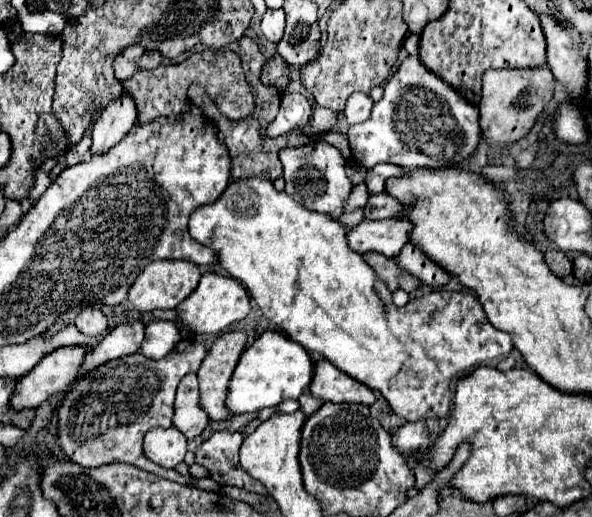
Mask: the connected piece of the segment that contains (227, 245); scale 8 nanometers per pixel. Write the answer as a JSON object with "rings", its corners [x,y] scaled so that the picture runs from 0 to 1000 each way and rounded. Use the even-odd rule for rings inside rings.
{"rings":[[[422,342],[389,354],[365,393],[328,404],[318,427],[318,451],[328,466],[348,466],[351,478],[365,485],[372,516],[419,559],[443,609],[459,621],[473,644],[503,660],[517,679],[541,683],[601,737],[642,756],[662,795],[686,814],[757,807],[764,733],[797,706],[814,702],[821,691],[855,687],[868,671],[858,644],[824,625],[811,582],[797,567],[733,563],[693,578],[682,594],[669,594],[659,582],[659,563],[635,536],[632,520],[622,516],[611,493],[588,478],[581,439],[554,416],[514,404],[514,397],[493,389],[490,377],[470,373],[453,342]]]}

